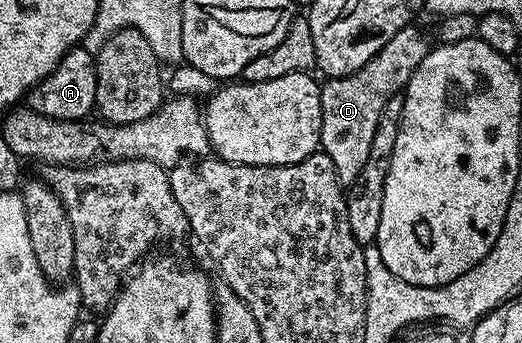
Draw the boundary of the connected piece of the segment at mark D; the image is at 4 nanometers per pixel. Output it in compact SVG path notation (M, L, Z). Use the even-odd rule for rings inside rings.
M419 32L401 33L397 39L390 38L361 69L351 75L331 77L320 86L321 93L321 137L322 154L333 161L340 183L349 185L361 173L365 161L369 161L369 149L373 145L373 133L377 133L377 121L389 101L389 97L400 94L413 77L419 57L428 55L432 47L425 47Z

